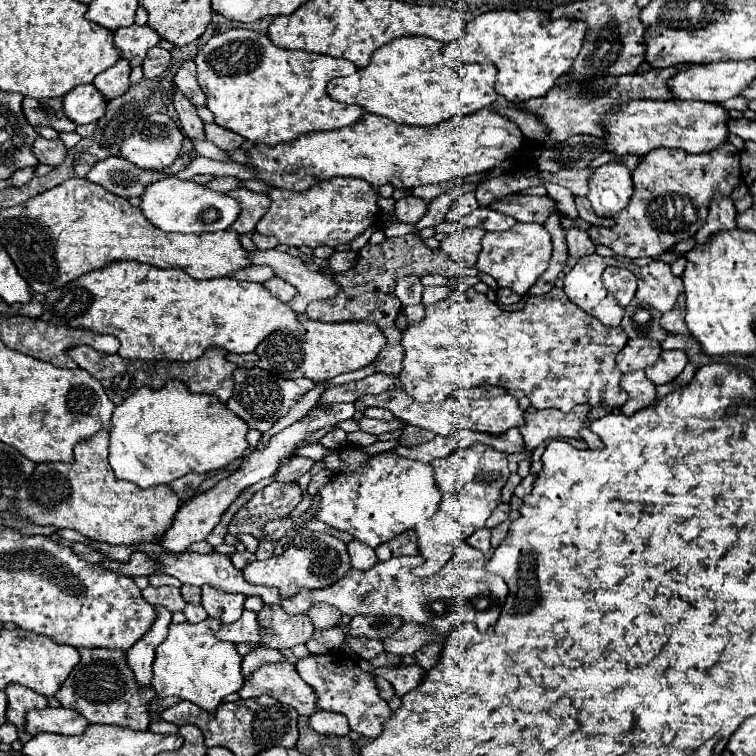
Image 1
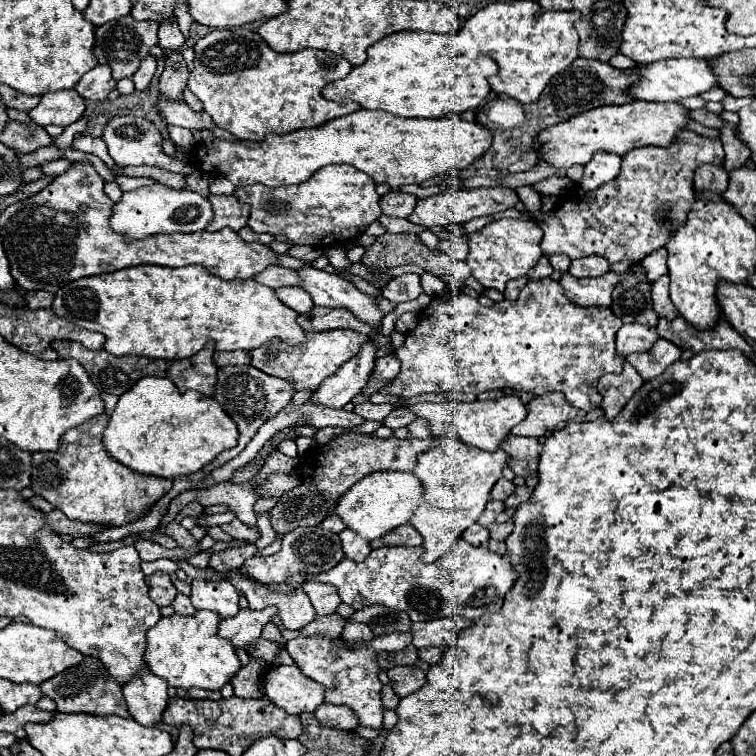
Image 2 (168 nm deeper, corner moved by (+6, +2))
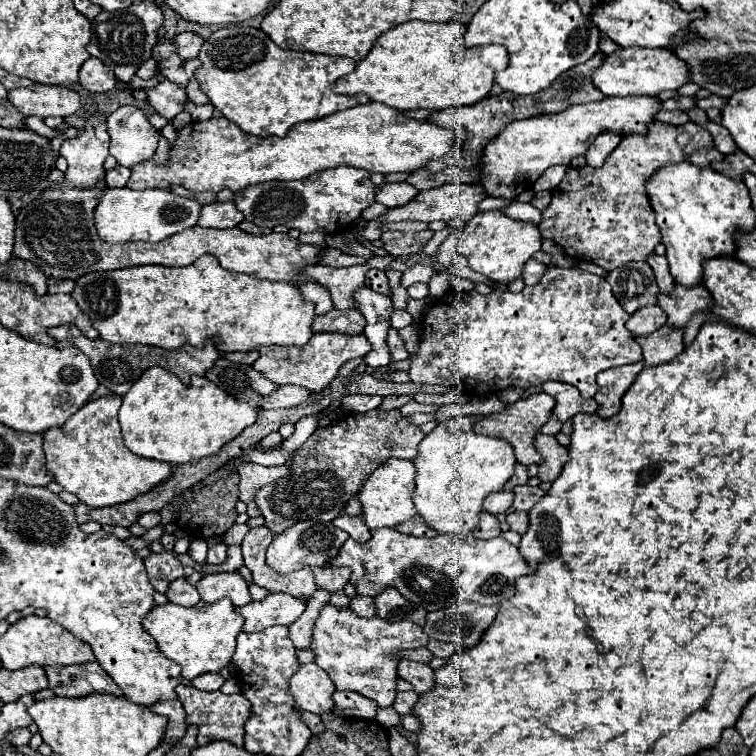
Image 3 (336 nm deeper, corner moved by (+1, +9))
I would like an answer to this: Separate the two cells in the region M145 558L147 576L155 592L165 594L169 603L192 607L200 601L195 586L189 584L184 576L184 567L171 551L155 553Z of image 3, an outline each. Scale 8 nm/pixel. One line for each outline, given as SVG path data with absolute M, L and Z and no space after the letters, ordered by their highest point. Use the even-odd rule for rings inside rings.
M171 551L151 553L144 560L147 576L155 592L166 595L171 582L185 577L183 564Z
M186 577L171 582L165 596L168 597L169 603L184 607L195 606L200 601L196 587L189 584Z

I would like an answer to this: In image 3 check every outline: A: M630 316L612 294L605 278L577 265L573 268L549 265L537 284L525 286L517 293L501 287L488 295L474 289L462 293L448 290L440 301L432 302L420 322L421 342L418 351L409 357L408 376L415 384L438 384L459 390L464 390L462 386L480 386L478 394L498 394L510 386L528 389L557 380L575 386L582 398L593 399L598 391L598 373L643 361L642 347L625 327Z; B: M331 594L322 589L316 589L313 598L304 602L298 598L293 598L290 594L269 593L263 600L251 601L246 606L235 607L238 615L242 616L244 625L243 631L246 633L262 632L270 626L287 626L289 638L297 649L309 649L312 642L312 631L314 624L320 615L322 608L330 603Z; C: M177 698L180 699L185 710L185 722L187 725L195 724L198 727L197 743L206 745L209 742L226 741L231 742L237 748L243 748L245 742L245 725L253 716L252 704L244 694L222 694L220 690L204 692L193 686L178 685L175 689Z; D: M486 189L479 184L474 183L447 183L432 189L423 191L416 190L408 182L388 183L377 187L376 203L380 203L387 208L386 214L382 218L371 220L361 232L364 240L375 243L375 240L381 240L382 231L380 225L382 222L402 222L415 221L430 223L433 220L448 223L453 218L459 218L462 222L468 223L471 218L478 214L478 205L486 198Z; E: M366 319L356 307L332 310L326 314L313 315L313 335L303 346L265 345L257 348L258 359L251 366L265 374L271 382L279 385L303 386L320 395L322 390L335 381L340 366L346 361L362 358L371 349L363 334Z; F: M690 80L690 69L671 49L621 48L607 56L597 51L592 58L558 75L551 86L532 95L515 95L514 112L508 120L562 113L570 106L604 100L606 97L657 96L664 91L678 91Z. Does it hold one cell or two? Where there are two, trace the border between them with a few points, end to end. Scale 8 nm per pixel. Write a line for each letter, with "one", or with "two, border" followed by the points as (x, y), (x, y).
A: one
B: two, border (305, 602), (302, 613), (289, 627)
C: one
D: two, border (418, 190), (416, 195), (403, 205), (387, 209)
E: two, border (313, 333), (315, 331), (340, 331), (347, 334), (362, 333)
F: two, border (606, 55), (602, 63), (591, 74), (593, 83), (606, 96)

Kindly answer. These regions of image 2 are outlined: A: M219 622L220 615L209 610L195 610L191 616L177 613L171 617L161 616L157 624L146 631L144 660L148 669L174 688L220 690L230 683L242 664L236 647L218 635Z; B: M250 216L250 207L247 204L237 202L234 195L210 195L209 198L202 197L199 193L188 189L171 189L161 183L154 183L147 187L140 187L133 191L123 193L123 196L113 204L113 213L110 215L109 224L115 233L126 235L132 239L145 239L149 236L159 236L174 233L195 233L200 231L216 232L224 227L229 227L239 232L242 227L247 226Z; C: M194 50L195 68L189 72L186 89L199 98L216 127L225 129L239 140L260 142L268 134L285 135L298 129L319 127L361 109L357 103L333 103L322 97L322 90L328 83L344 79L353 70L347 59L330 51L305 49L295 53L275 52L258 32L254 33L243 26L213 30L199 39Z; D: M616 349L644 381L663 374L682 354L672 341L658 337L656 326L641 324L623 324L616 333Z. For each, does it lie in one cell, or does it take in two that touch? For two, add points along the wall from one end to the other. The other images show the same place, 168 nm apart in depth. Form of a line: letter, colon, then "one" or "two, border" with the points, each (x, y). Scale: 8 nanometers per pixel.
A: one
B: two, border (208, 198), (212, 217), (206, 225), (206, 229)
C: one
D: two, border (659, 338), (643, 352), (632, 352), (626, 358)

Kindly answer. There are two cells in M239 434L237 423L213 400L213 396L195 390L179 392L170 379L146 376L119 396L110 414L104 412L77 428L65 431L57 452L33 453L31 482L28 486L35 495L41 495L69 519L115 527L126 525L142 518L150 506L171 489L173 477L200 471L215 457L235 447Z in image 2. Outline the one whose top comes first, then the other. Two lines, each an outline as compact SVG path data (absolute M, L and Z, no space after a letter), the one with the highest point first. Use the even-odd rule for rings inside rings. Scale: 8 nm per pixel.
M146 376L126 393L110 413L103 434L108 456L146 476L173 478L200 471L238 443L239 428L225 410L199 391L179 392L170 379Z
M104 412L77 428L68 429L61 435L57 452L33 453L28 486L35 495L41 495L69 519L117 527L142 518L150 506L171 489L173 481L172 478L136 473L108 456L103 434L109 418L110 414Z

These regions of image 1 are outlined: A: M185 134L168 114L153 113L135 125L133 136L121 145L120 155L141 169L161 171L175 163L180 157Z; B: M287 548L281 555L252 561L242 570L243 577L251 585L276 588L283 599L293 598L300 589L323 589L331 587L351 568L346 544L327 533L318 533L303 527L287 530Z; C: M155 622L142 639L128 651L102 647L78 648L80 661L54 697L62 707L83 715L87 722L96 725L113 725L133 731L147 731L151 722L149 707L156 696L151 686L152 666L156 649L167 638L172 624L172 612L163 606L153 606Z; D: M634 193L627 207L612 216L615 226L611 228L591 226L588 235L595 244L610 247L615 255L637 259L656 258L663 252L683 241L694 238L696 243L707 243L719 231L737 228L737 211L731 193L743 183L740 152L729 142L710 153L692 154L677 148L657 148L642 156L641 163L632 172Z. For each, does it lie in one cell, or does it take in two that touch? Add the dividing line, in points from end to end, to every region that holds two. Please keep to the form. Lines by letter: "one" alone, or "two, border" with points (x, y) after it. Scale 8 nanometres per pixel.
A: one
B: one
C: two, border (126, 652), (126, 662), (133, 671), (134, 678), (141, 685), (150, 686)
D: two, border (730, 196), (717, 194), (712, 199), (708, 207), (706, 219), (696, 231), (694, 238)

